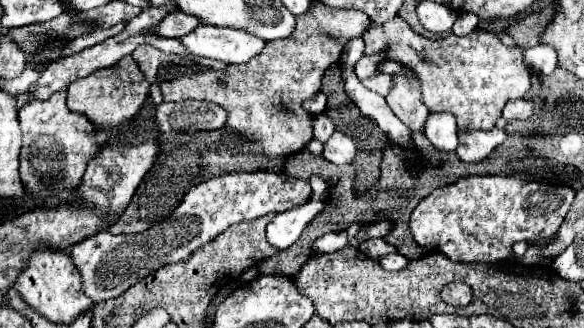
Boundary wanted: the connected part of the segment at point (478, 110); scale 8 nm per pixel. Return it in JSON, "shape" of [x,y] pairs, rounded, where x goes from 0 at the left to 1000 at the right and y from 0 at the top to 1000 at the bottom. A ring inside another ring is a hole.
{"shape":[[[676,49],[676,55],[670,55],[670,67],[659,67],[659,73],[632,67],[632,79],[618,116],[625,128],[625,171],[659,159],[666,177],[673,177],[680,189],[693,189],[697,201],[704,201],[721,244],[728,323],[738,341],[772,341],[783,360],[786,402],[841,396],[849,381],[853,360],[860,354],[866,311],[873,302],[896,299],[902,274],[909,268],[906,220],[902,220],[899,189],[896,189],[899,146],[865,140],[851,110],[844,110],[841,98],[830,98],[830,91],[810,91],[796,110],[765,104],[765,116],[738,122],[738,116],[728,116],[728,110],[707,98],[704,79],[687,49]]]}

